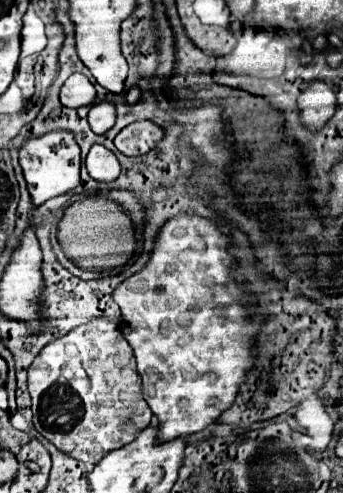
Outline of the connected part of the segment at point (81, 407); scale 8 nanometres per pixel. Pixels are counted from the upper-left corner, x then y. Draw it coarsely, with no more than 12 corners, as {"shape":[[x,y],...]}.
{"shape":[[118,322],[28,368],[34,428],[96,464],[152,422]]}

